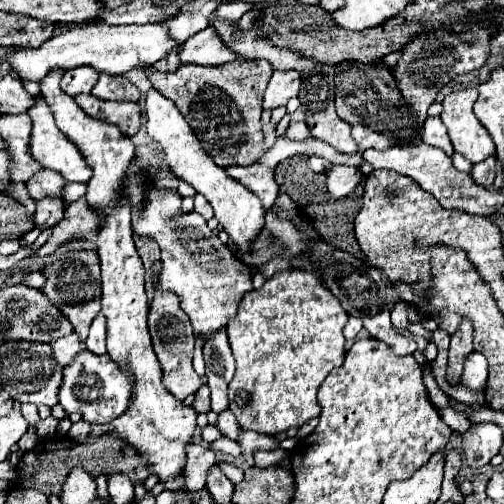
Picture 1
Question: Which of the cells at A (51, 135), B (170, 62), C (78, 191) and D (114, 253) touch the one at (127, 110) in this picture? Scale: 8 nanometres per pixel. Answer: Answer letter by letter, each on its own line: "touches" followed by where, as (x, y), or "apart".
A: apart
B: apart
C: apart
D: touches (99, 118)

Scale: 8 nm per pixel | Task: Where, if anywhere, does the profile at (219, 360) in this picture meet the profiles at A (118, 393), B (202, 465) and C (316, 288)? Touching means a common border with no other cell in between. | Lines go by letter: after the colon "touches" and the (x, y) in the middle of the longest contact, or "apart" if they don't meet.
A: apart
B: apart
C: touches (235, 366)

